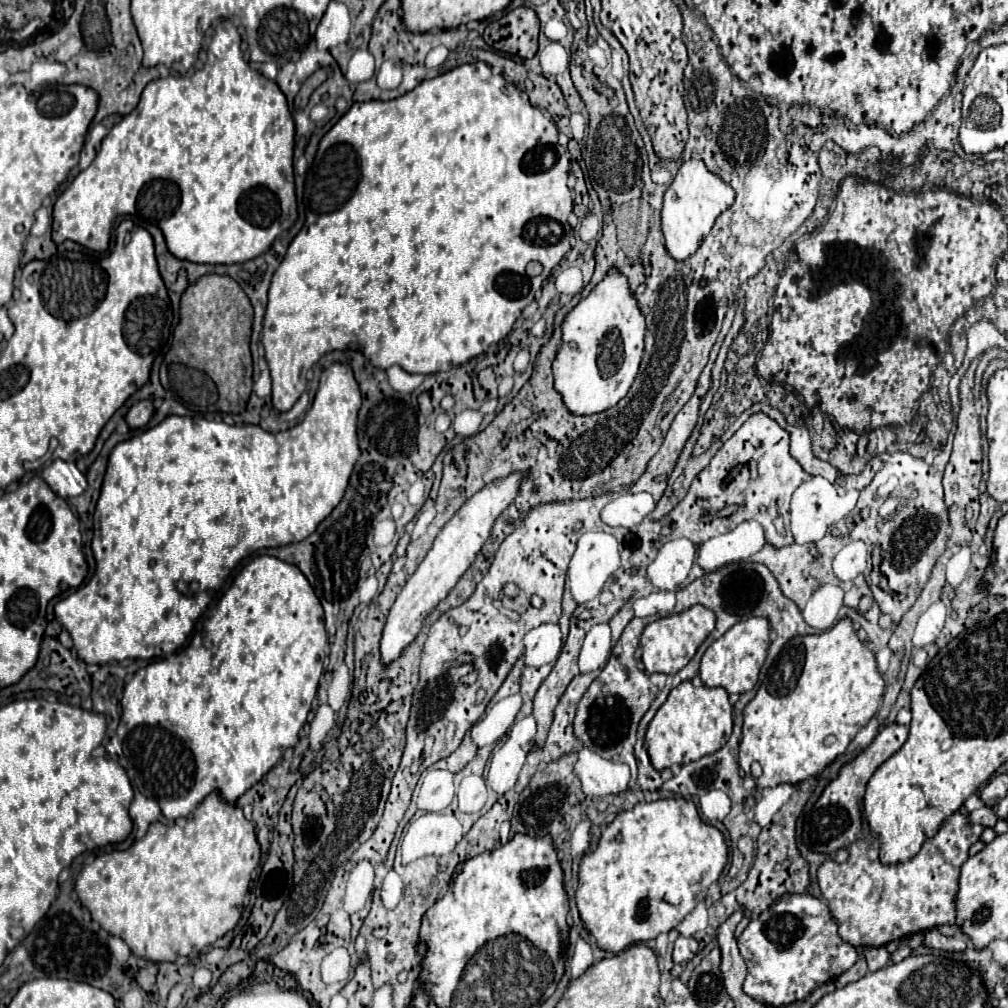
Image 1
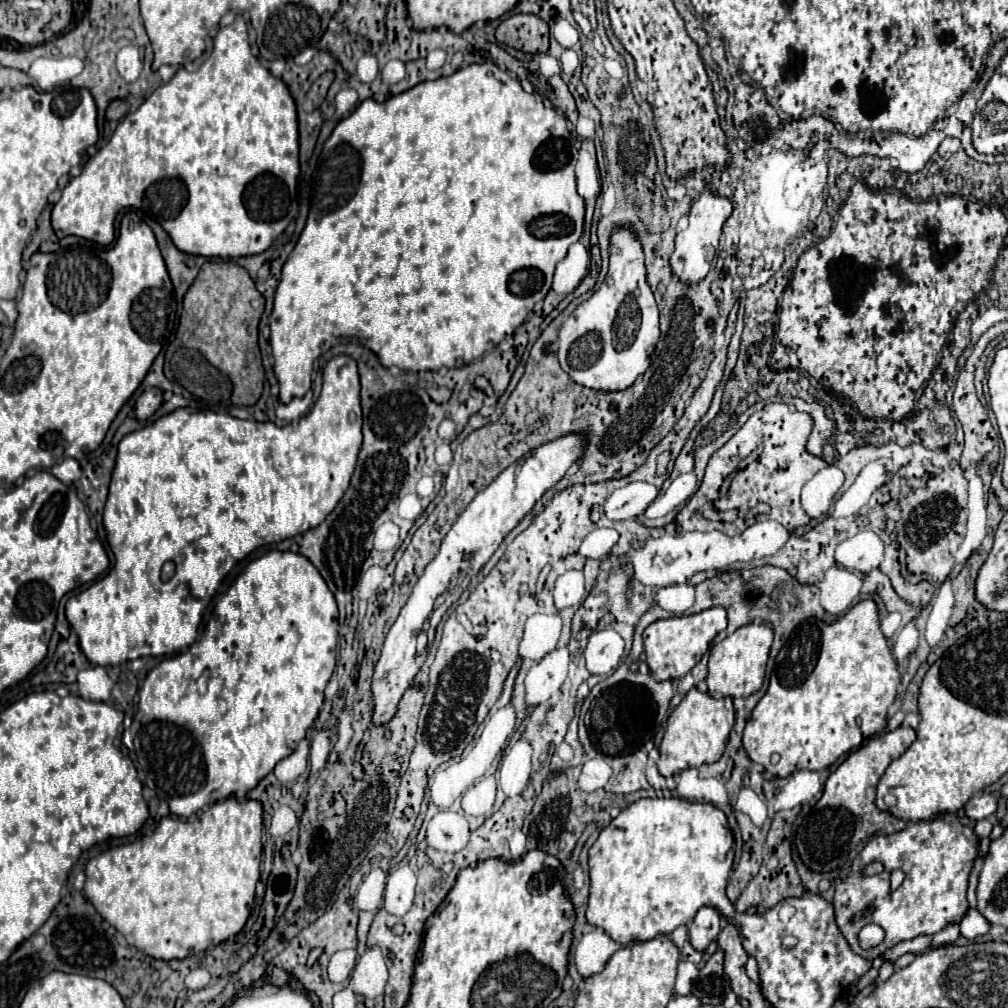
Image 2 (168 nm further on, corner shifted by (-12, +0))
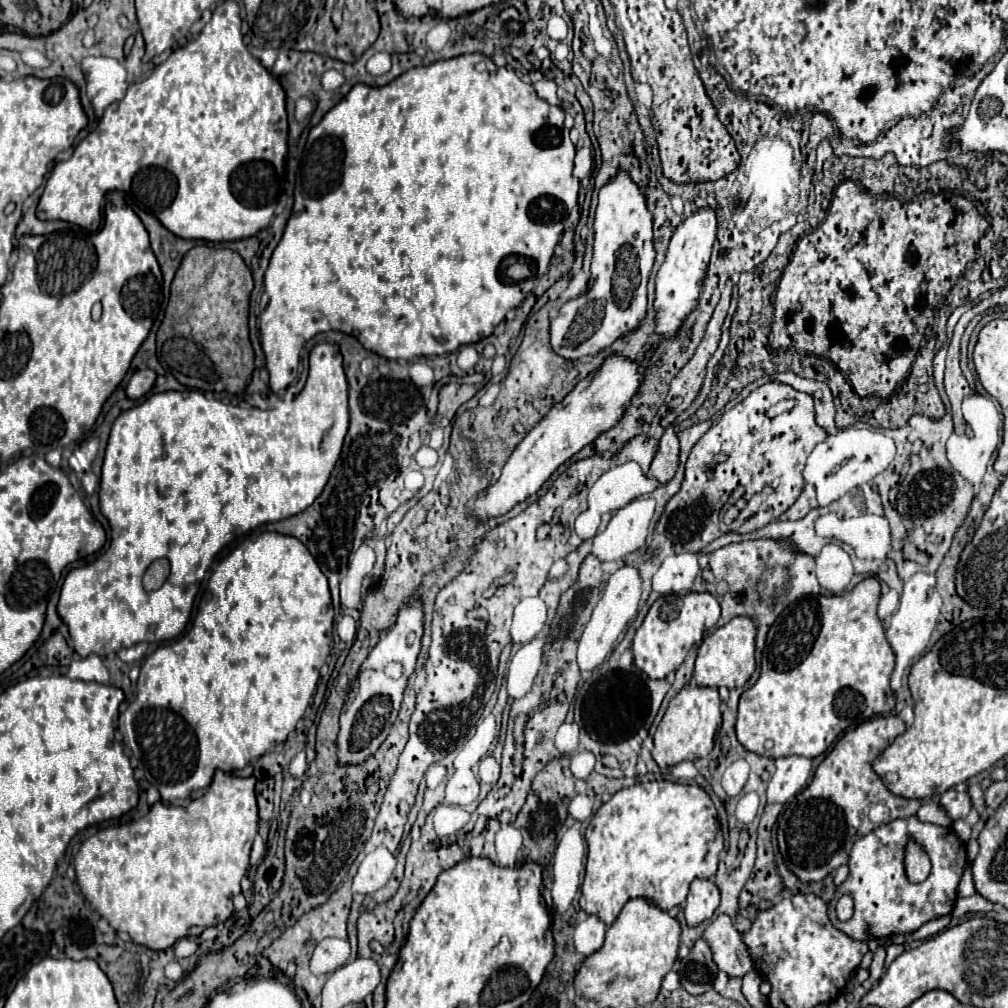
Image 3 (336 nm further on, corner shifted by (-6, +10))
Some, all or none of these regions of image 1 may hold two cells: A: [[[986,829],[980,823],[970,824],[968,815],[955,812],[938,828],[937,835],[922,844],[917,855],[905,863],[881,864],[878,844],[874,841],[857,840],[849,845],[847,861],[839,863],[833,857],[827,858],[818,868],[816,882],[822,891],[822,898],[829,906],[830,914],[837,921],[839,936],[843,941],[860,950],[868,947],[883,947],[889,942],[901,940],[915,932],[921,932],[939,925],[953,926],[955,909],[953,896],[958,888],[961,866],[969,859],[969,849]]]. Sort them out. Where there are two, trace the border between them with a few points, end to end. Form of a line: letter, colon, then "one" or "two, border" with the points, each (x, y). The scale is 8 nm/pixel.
A: one

